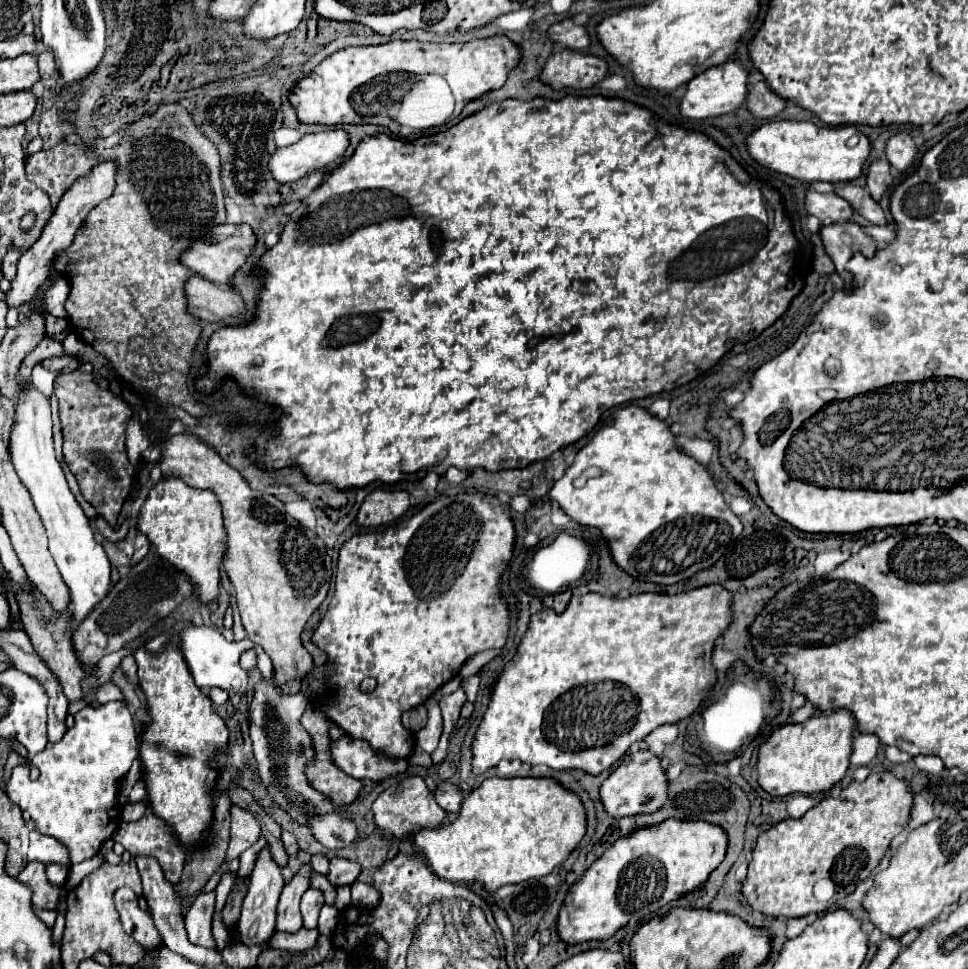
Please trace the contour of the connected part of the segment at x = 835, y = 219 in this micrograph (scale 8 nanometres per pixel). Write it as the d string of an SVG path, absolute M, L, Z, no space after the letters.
M812 187L806 193L806 213L818 217L822 223L842 223L852 217L850 203L836 193L816 193Z

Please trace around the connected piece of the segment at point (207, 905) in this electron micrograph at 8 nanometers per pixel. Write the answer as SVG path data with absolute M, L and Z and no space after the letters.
M206 891L198 895L190 913L186 913L186 931L190 943L216 951L216 941L212 935L214 905L216 905L216 891Z

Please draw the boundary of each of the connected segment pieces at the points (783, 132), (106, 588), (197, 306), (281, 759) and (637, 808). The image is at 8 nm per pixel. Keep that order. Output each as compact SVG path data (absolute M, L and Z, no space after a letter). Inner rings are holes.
M770 121L760 125L746 137L750 157L776 173L800 181L852 181L862 173L862 165L870 153L868 139L854 126L818 126L810 121ZM860 135L860 143L859 136Z
M34 387L22 389L16 395L16 417L14 417L14 433L10 437L10 453L16 467L18 477L28 487L32 501L44 521L50 539L50 553L72 593L72 617L66 625L66 631L72 633L80 621L110 593L110 561L106 557L104 547L94 539L94 531L90 527L88 517L82 507L74 499L64 471L56 461L54 445L52 445L52 417L50 417L50 401L36 391Z
M190 275L184 285L188 301L188 313L202 321L224 321L226 317L240 315L244 311L242 299L226 285L206 281L200 275Z
M258 681L256 693L250 705L250 737L254 743L254 757L258 761L258 773L274 803L286 811L294 821L308 825L308 817L324 813L340 813L334 803L322 793L314 791L304 777L306 763L314 757L312 739L300 725L300 717L308 705L308 699L298 695L282 695L270 681ZM298 745L306 745L306 753L298 757Z
M650 751L626 753L620 765L610 773L610 777L600 787L600 801L604 811L612 817L630 817L640 813L654 813L666 801L668 779L660 765L660 759Z

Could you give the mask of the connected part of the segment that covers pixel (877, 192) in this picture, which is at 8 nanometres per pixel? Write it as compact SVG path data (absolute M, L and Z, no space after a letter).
M878 159L870 163L868 175L866 175L866 187L874 201L880 201L880 197L890 189L892 175L890 175L890 163L886 159Z

